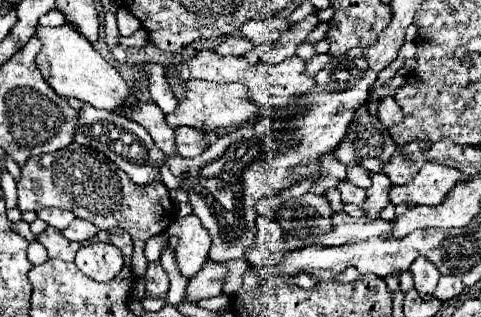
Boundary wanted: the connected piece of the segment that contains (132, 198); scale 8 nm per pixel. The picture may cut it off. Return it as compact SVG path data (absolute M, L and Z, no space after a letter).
M76 142L66 146L64 150L56 150L52 154L34 156L30 158L20 174L18 180L18 210L20 212L38 212L40 208L58 206L72 210L76 218L90 220L98 228L112 230L122 228L130 232L134 242L134 256L132 256L132 272L142 278L148 260L144 256L144 244L150 236L160 234L168 228L168 224L174 218L174 206L168 198L166 208L166 186L162 182L148 184L148 186L136 186L126 172L122 172L112 160L108 160L104 154L84 148Z

